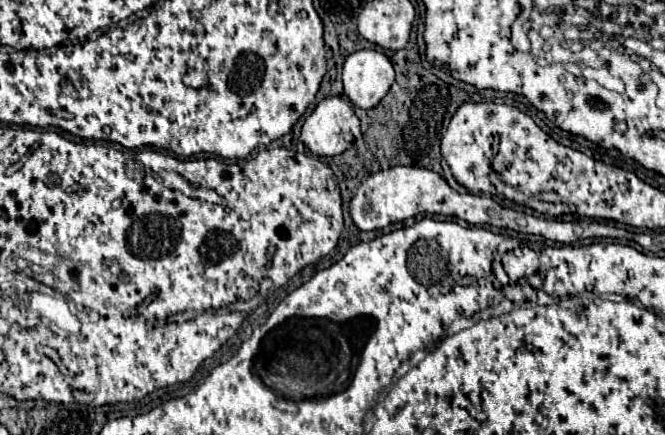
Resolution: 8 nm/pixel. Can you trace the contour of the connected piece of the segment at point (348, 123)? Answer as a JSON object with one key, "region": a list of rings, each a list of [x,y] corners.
{"region":[[[323,98],[315,110],[311,112],[311,116],[305,118],[303,128],[301,128],[301,140],[303,144],[317,156],[337,156],[341,152],[345,152],[347,148],[353,146],[353,142],[359,138],[361,130],[359,130],[359,118],[353,110],[353,106],[349,102],[345,102],[343,98]]]}

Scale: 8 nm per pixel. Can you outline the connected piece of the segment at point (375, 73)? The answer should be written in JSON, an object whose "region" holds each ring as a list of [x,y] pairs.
{"region":[[[357,50],[343,66],[345,96],[359,108],[373,108],[395,80],[391,60],[379,50]]]}

